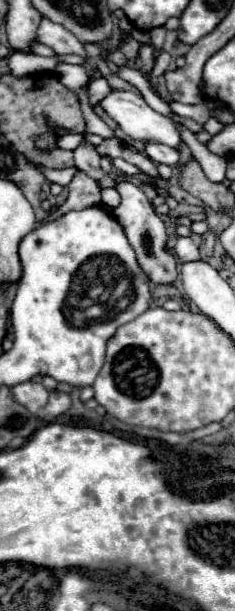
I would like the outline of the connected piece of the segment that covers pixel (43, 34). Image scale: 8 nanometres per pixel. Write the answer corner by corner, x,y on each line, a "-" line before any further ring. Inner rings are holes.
43,18
37,28
37,40
41,44
47,44
57,54
79,54
85,56
83,44
61,24
51,22
49,18

